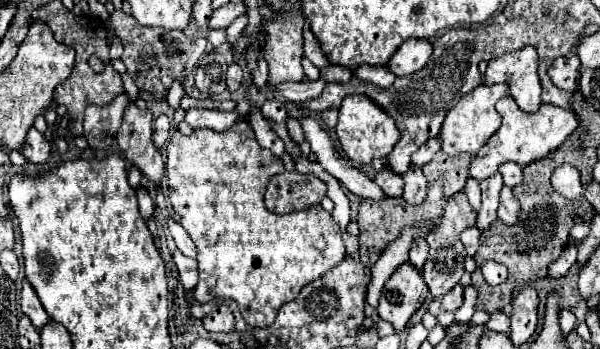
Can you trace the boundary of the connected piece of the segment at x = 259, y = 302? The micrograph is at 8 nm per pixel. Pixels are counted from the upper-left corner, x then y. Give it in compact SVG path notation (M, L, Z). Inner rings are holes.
M242 118L224 132L214 132L210 128L198 128L190 136L174 132L168 142L168 196L172 210L180 214L180 224L198 248L196 260L200 278L194 288L194 298L200 304L214 298L232 298L240 304L244 320L254 328L268 328L276 320L282 304L294 300L306 284L338 266L346 254L340 228L324 208L308 208L288 216L266 210L264 188L268 176L276 172L284 172L282 160L270 150L260 148L250 124Z

